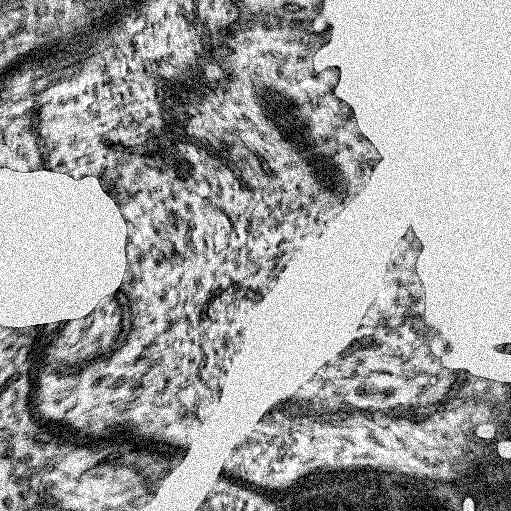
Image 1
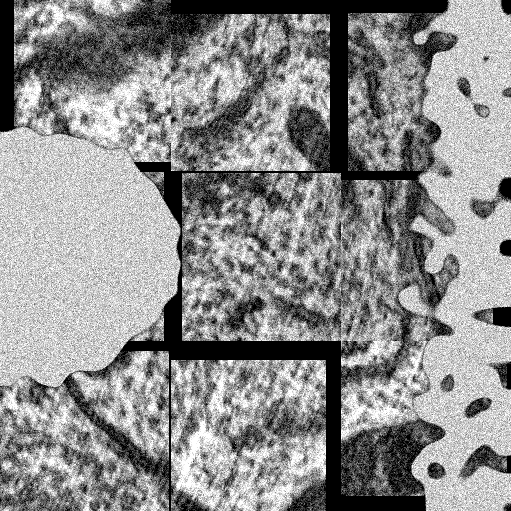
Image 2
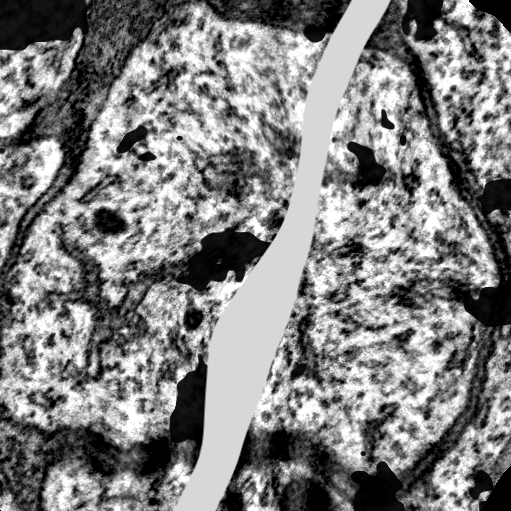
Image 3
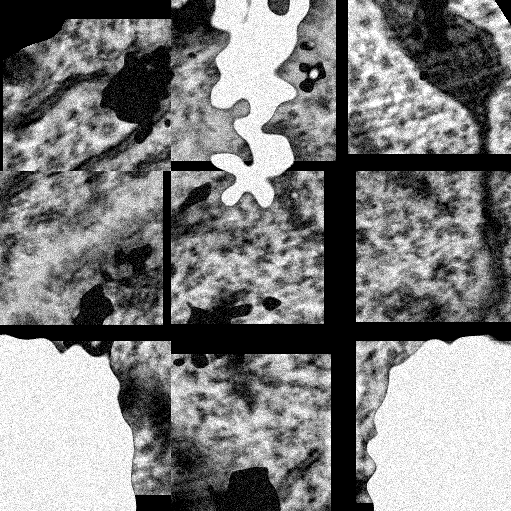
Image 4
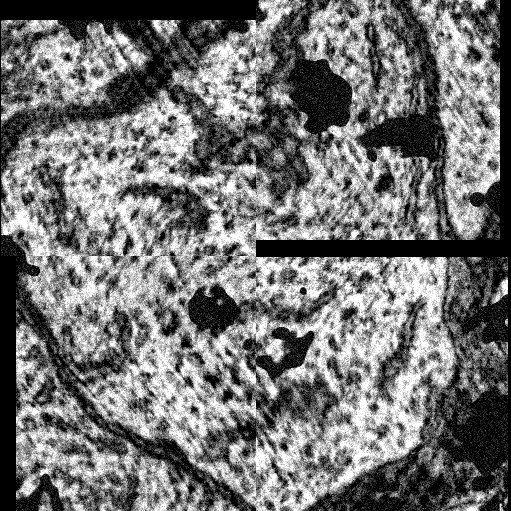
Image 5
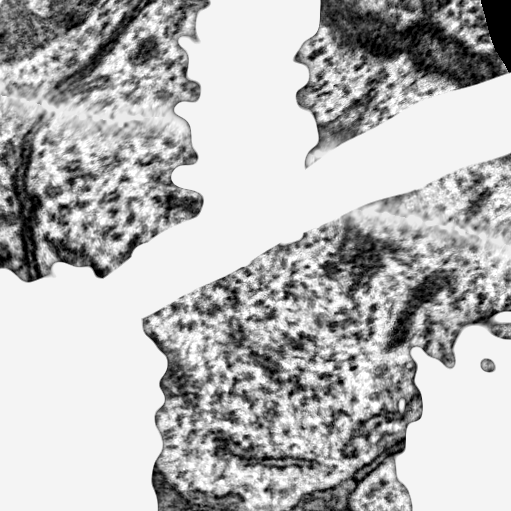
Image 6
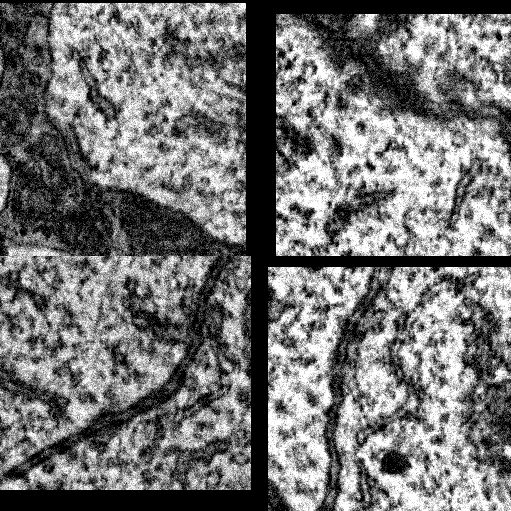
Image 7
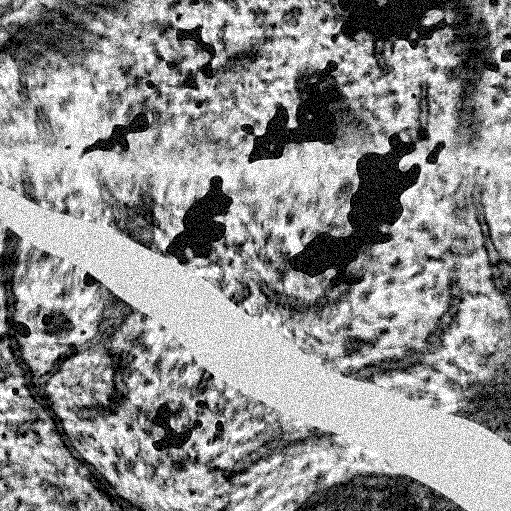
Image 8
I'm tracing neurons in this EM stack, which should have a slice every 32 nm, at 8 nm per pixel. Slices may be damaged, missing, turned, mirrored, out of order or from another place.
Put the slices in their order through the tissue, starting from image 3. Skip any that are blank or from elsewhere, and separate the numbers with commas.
3, 4, 7, 5, 6, 1, 2, 8

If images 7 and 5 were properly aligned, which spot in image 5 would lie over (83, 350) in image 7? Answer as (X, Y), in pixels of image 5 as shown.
(179, 380)

